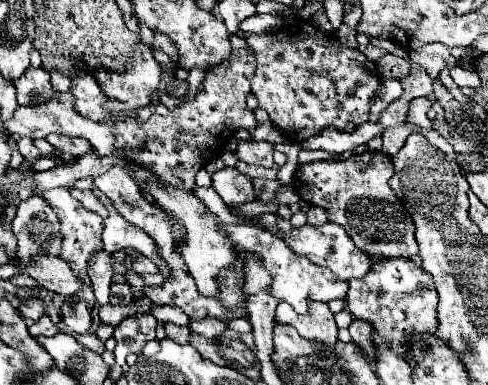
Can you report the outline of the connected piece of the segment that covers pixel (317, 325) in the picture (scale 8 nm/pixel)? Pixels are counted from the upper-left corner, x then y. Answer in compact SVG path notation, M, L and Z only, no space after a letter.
M280 302L276 308L276 320L282 324L290 324L298 330L300 336L312 340L312 342L322 342L322 344L334 344L336 338L336 322L334 314L324 302L308 302L308 314L296 314L294 308L288 302Z

